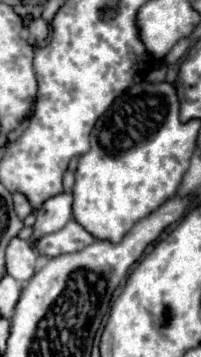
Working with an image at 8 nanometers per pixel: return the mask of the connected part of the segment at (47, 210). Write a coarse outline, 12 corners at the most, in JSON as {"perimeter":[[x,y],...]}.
{"perimeter":[[58,194],[42,206],[30,244],[58,232],[72,218],[70,194]]}

